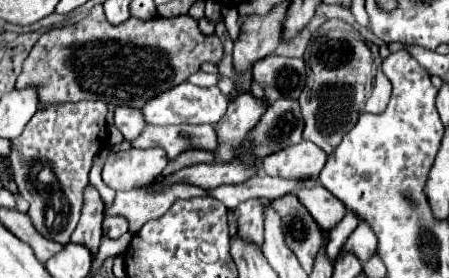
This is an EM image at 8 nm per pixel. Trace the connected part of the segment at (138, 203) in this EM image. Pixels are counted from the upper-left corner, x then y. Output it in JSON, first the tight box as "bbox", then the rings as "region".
{"bbox":[106,183,206,233],"region":[[[176,183],[174,187],[166,185],[162,191],[136,189],[136,191],[128,191],[128,193],[116,193],[112,207],[106,207],[106,215],[126,217],[130,223],[130,231],[136,233],[150,219],[160,217],[176,199],[190,199],[194,195],[200,197],[206,193],[200,193],[200,187],[194,187],[190,183],[186,183],[186,185]]]}

